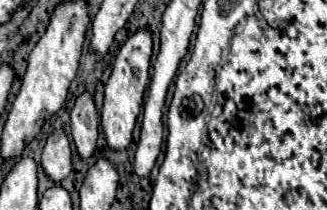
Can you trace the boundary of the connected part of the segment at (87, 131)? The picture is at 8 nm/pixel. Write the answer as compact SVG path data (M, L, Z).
M85 90L71 108L71 132L81 158L89 158L93 154L97 142L97 126L99 112L93 94Z

